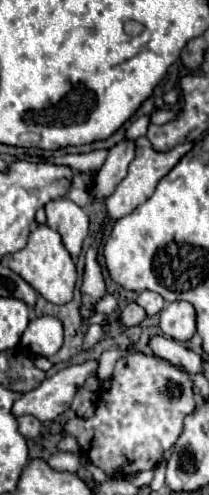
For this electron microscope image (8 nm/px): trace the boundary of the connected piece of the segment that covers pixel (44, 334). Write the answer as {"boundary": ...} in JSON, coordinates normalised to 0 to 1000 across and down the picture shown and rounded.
{"boundary":[[[182,638],[144,646],[134,663],[96,683],[96,695],[163,719],[239,723],[297,703],[297,687],[306,687],[297,651],[258,638]]]}

